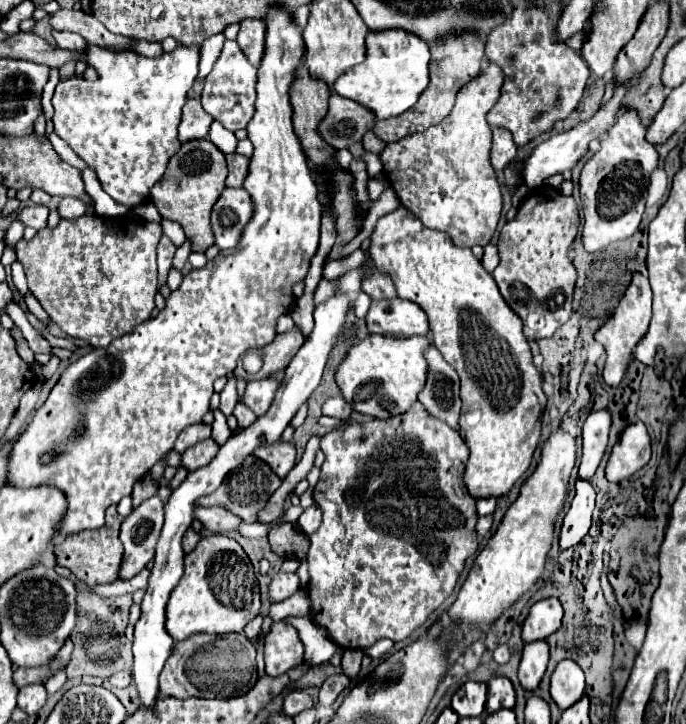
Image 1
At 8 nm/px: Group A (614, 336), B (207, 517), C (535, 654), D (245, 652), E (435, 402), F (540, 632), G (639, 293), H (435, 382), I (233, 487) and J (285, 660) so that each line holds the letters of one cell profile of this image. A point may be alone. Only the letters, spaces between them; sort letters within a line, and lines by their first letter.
A G
B
C
D
E H
F
I
J

